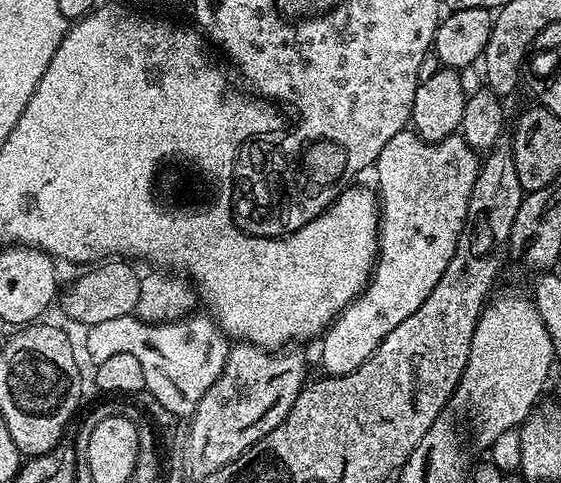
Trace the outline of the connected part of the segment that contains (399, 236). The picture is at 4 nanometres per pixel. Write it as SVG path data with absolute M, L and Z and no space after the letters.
M405 128L402 132L398 132L398 136L392 137L386 143L386 148L382 148L382 152L378 156L374 167L376 182L380 185L380 190L378 189L378 201L380 203L380 252L376 256L376 265L372 267L372 276L368 285L332 321L331 326L324 331L322 337L319 339L320 362L324 365L323 373L325 375L331 376L333 374L354 372L354 368L358 368L358 364L365 362L378 348L378 344L382 344L382 340L386 340L386 336L390 336L390 332L394 332L394 328L398 328L398 324L402 324L402 320L406 320L406 316L414 316L414 312L418 312L418 308L422 308L426 296L430 296L430 292L434 292L434 284L438 284L438 280L442 280L442 272L446 272L446 264L450 264L450 256L454 256L454 248L458 248L458 236L464 227L466 212L470 204L470 188L474 188L474 180L480 171L480 164L481 159L478 157L477 151L469 148L466 140L459 136L453 136L441 142L426 142L419 134L413 132L411 129Z

